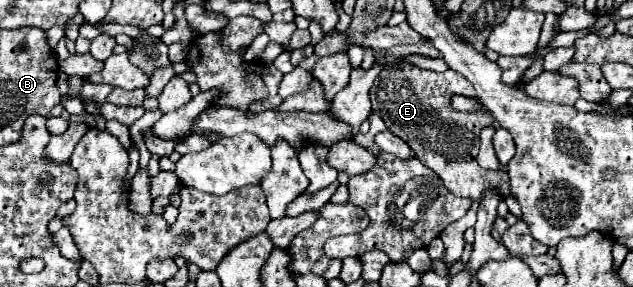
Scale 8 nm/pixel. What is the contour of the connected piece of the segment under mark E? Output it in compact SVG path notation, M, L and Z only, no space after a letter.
M392 64L384 66L370 90L372 112L376 112L388 130L408 142L414 156L434 170L444 186L458 196L480 200L484 190L496 188L508 196L508 176L500 170L484 170L476 162L478 154L478 134L484 126L492 126L492 114L480 104L472 112L452 110L452 96L462 94L466 98L476 98L474 86L458 72L446 70L444 74L422 70L412 64Z

